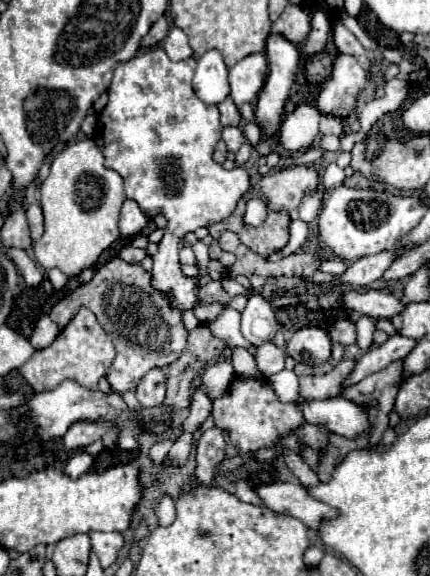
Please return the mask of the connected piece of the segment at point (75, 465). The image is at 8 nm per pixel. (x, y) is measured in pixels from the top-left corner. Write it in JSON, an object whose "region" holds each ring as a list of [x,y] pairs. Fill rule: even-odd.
{"region":[[[85,451],[75,453],[75,455],[69,459],[69,463],[67,463],[67,467],[65,467],[65,473],[75,479],[75,477],[83,475],[83,473],[91,467],[91,463],[93,463],[93,457],[91,457],[89,453],[85,453]]]}

